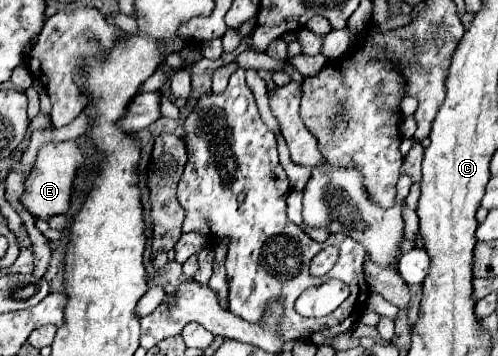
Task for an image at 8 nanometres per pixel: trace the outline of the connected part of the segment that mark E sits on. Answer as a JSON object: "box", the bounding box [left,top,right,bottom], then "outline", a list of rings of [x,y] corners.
{"box":[21,140,85,220],"outline":[[[65,140],[59,144],[45,144],[39,150],[37,162],[33,166],[33,172],[29,174],[27,182],[25,182],[25,194],[21,198],[23,206],[43,218],[49,220],[55,214],[65,214],[71,208],[71,196],[73,196],[73,184],[77,178],[77,170],[85,160],[85,152],[79,148],[77,140]]]}

